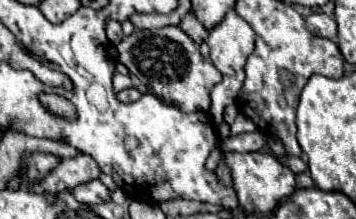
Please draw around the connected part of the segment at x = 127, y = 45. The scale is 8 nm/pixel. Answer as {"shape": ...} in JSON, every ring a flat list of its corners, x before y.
{"shape":[[181,27,137,29,117,45,117,53,119,61,161,101,187,113,209,111,209,91,221,81,221,73,199,53,199,47,181,31]]}

